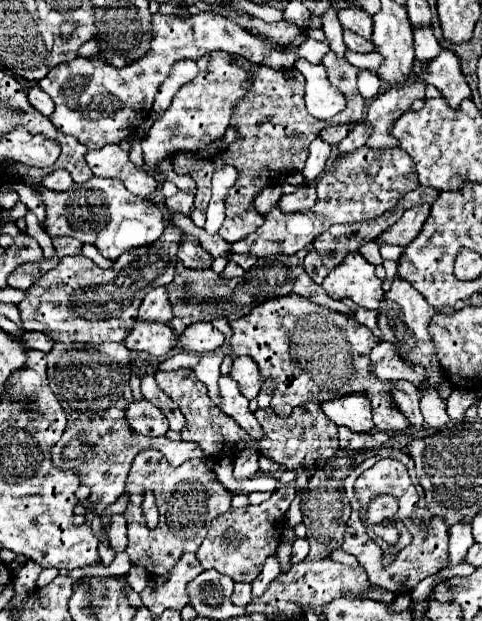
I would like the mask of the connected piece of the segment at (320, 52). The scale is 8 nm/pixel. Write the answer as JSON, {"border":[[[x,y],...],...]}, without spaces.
{"border":[[[306,40],[304,44],[298,46],[298,58],[306,58],[310,64],[320,64],[322,58],[328,54],[330,46],[326,40],[316,42],[316,40]]]}

